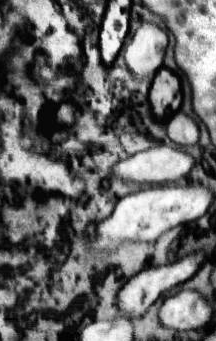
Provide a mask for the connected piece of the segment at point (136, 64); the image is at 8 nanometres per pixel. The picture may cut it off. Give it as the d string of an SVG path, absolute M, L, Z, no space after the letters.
M144 23L124 49L124 59L130 73L136 79L152 79L162 67L166 47L168 35L160 27Z

